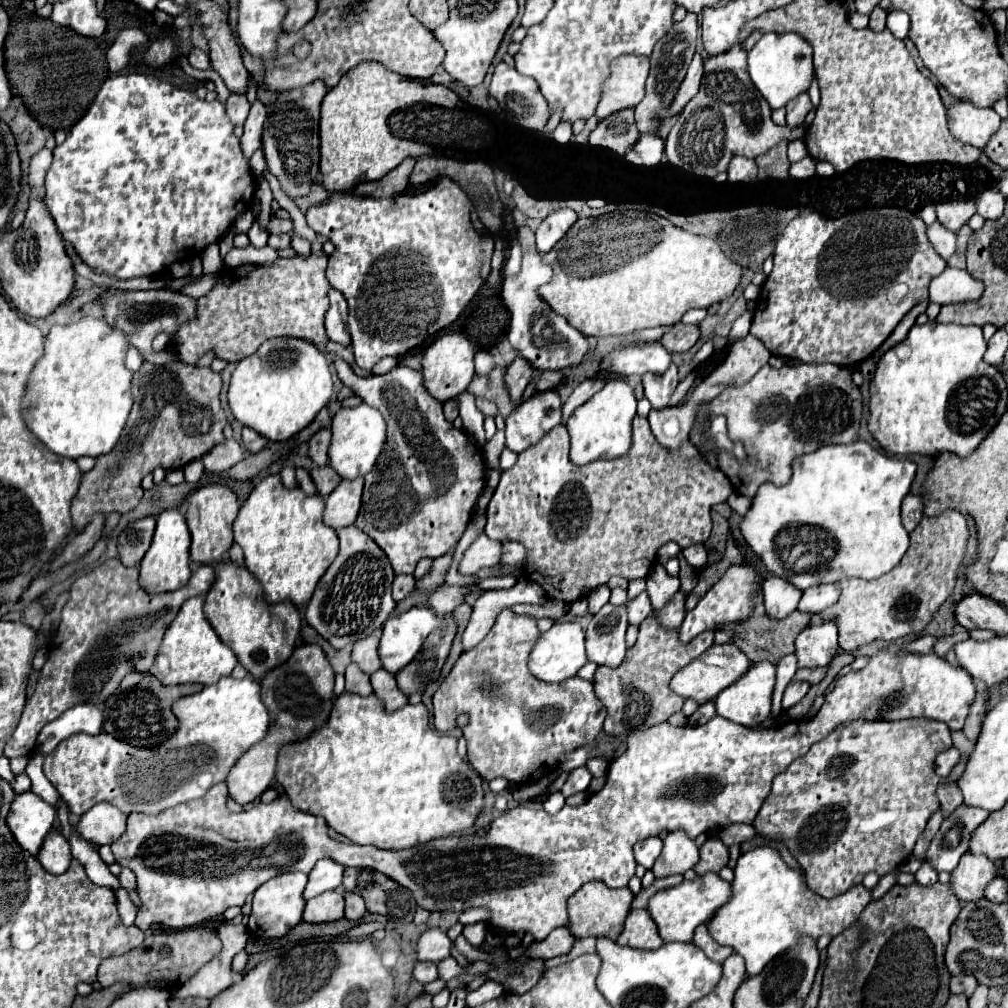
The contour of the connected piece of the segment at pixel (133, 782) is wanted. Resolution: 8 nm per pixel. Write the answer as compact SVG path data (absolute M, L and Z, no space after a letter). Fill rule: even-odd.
M223 677L195 695L177 699L171 709L179 719L179 731L159 747L131 747L109 733L99 733L71 735L53 753L45 755L43 771L73 815L83 815L101 801L119 807L125 815L155 815L203 797L215 783L227 779L237 759L253 743L261 741L269 729L259 683L251 677ZM177 749L183 753L175 753Z

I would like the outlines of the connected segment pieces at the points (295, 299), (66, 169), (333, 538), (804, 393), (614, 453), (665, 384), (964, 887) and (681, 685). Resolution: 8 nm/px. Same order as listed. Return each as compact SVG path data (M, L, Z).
M295 255L291 259L279 257L271 265L239 265L223 267L219 281L205 295L199 297L199 319L195 323L183 323L177 343L171 343L179 361L195 365L199 357L213 351L217 359L237 363L253 355L259 345L271 337L297 337L313 343L321 353L327 355L325 345L329 341L325 333L325 313L329 307L327 291L329 281L325 277L327 255L307 257Z
M139 73L115 75L103 83L103 87L99 89L87 115L75 127L71 127L65 143L55 147L53 163L47 169L47 177L45 177L45 203L47 203L49 213L55 219L59 233L63 235L63 239L75 247L75 251L81 255L81 259L91 269L95 269L97 273L113 275L117 279L159 275L173 261L177 261L177 255L199 253L207 245L217 243L223 237L223 233L233 225L235 217L241 211L247 211L251 207L253 195L255 195L255 181L253 181L253 175L249 173L247 157L241 151L239 139L233 135L233 125L225 117L225 107L219 101L207 103L191 91L177 89L177 87L169 85L167 81L161 81L153 75L139 75Z
M279 475L263 477L241 505L233 523L235 543L241 545L245 567L261 581L269 603L285 599L295 605L309 603L317 581L337 557L339 539L331 527L323 525L323 509L321 495L307 495L299 487L287 489Z
M795 363L783 365L781 369L765 365L749 383L725 389L709 403L707 419L711 419L711 415L727 417L729 439L745 445L745 460L739 462L720 451L717 462L734 489L753 498L763 484L763 471L767 471L771 483L783 485L791 479L793 459L817 451L817 447L823 445L855 441L861 409L861 393L849 369L833 363Z
M609 379L599 393L595 393L587 403L577 407L571 419L567 419L565 423L571 437L571 463L587 465L597 459L615 459L627 455L631 447L631 421L635 417L635 409L637 399L633 387L623 379Z
M671 363L671 367L667 369L667 373L663 375L643 375L643 387L645 387L645 397L651 401L651 405L655 409L663 409L669 405L669 397L675 391L679 383L677 377L677 365Z
M967 853L951 873L949 885L959 901L977 901L983 897L985 885L995 877L995 861Z
M723 643L723 645L713 645L709 647L699 659L691 661L687 667L679 669L675 677L671 679L671 691L683 699L693 699L697 705L703 705L711 699L717 697L719 691L735 683L747 669L751 667L751 661L733 645L733 643Z

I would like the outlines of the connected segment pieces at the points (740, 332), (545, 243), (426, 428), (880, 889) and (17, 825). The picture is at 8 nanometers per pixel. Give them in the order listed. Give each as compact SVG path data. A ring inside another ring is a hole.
M745 311L745 313L733 323L733 329L731 329L731 333L729 333L729 339L733 341L733 339L745 337L745 335L749 333L749 327L751 327L751 313Z
M557 209L547 215L535 231L537 249L541 253L551 251L551 247L567 233L567 229L577 221L577 213L573 209Z
M333 355L327 357L335 365L343 385L347 385L355 395L359 395L363 403L379 409L387 423L387 447L383 447L379 463L375 463L375 467L365 475L363 505L355 525L361 531L365 531L385 551L397 575L413 573L419 559L423 557L435 559L439 555L445 555L461 539L471 519L473 505L485 487L485 461L481 455L483 451L477 447L473 439L469 439L465 431L455 429L453 423L449 423L443 417L443 405L423 389L419 371L405 365L395 365L391 371L383 375L357 377L345 359ZM427 465L437 465L437 483L433 483ZM403 511L413 511L413 513L409 513L403 519Z
M891 873L885 875L885 877L881 877L879 883L877 883L877 887L871 891L871 899L879 899L879 897L883 897L883 895L895 885L895 877L897 877L897 875L891 875Z
M31 791L15 795L11 811L7 813L7 825L11 827L15 841L31 855L37 855L47 831L53 825L53 819L55 807L51 807Z

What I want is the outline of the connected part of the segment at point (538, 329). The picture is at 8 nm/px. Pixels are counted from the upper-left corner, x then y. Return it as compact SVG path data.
M527 251L523 253L523 267L517 277L505 279L503 281L503 301L507 309L511 311L511 329L509 329L509 343L513 349L523 357L527 363L533 363L535 369L541 371L561 371L565 367L575 367L585 361L587 353L591 351L587 337L571 327L565 317L557 315L539 295L537 289L539 285L547 283L551 279L551 267L543 263L541 253L537 251Z

